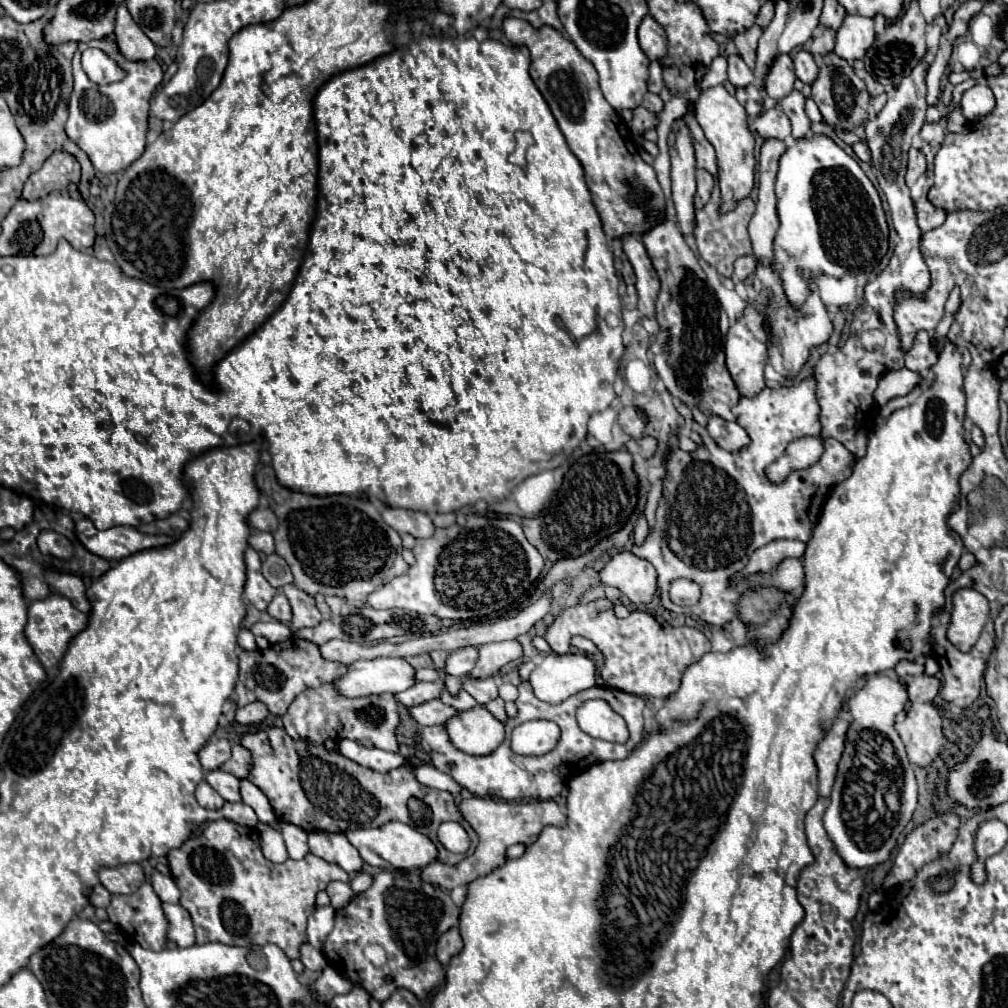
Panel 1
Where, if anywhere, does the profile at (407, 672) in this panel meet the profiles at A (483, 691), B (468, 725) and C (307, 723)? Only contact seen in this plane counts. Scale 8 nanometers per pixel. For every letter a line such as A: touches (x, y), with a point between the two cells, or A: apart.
A: apart
B: apart
C: touches (359, 696)

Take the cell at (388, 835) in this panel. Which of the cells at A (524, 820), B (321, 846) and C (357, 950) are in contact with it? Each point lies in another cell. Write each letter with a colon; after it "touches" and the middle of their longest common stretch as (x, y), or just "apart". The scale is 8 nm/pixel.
A: touches (427, 864)
B: touches (353, 846)
C: touches (401, 869)

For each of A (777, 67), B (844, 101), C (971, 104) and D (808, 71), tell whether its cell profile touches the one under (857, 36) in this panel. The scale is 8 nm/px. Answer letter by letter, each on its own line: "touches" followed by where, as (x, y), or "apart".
A: apart
B: touches (841, 56)
C: apart
D: apart

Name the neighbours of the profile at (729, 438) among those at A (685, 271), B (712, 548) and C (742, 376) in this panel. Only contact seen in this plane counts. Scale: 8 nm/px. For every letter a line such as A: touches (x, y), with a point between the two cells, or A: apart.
A: touches (722, 417)
B: touches (722, 446)
C: apart

